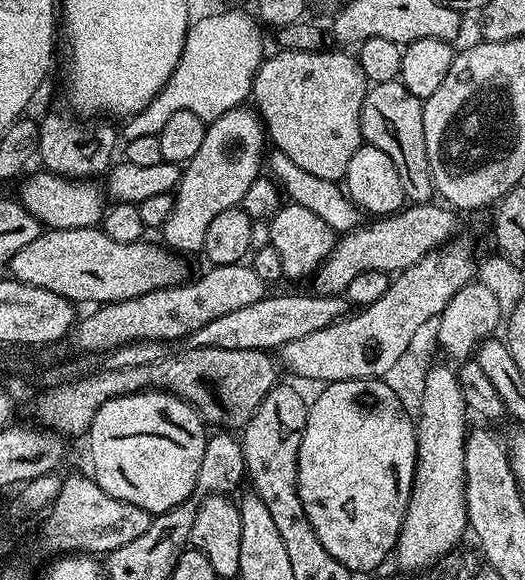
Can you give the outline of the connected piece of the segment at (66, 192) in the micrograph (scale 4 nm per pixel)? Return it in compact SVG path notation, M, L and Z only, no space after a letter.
M28 172L22 178L17 200L29 211L40 226L47 229L94 229L102 222L105 212L105 193L94 180L72 179L61 173Z

